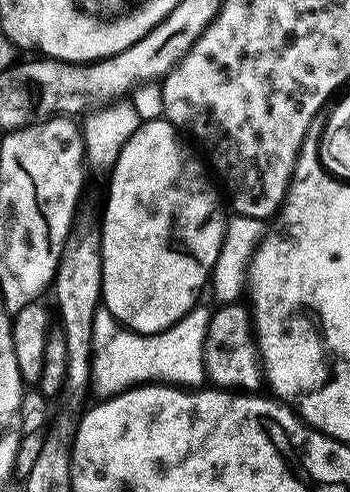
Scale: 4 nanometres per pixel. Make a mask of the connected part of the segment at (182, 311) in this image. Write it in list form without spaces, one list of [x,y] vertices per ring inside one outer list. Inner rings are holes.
[[[145,119],[121,146],[121,152],[110,171],[112,181],[108,184],[108,201],[104,204],[104,224],[99,225],[100,291],[103,307],[133,332],[163,332],[197,307],[196,295],[203,288],[205,291],[223,244],[226,208],[221,193],[212,189],[213,181],[203,163],[200,165],[198,161],[184,157],[180,139],[181,133],[168,119]]]

